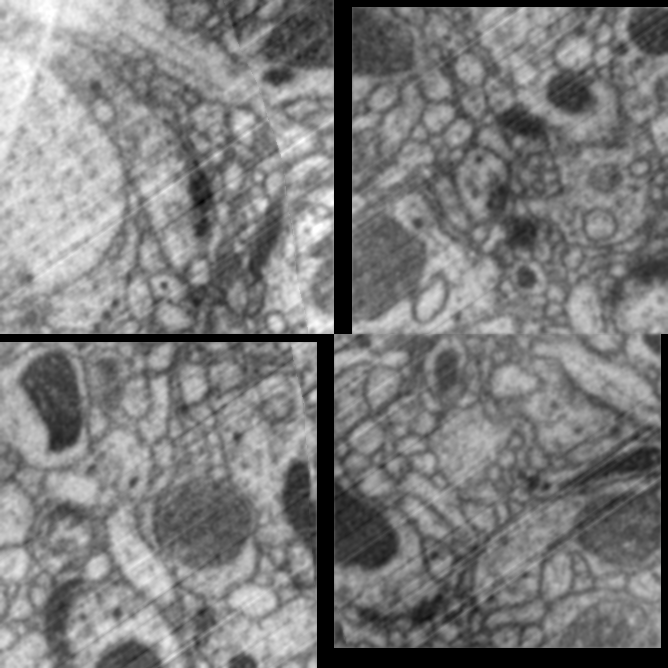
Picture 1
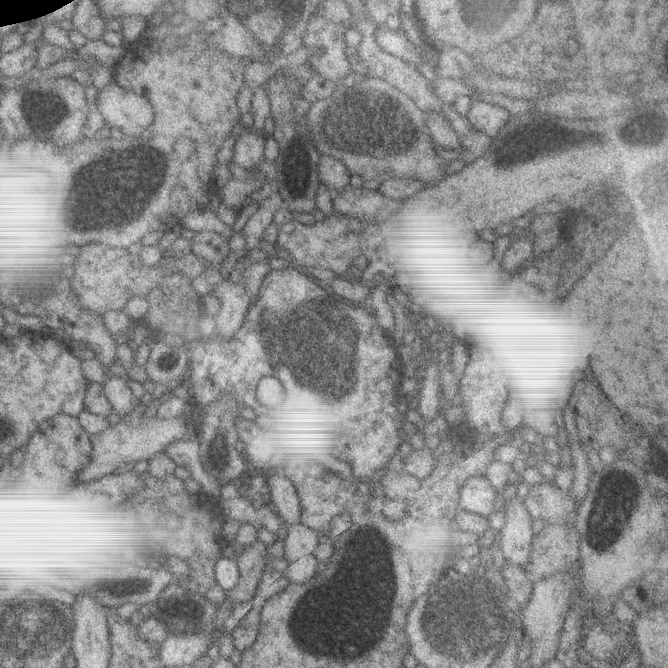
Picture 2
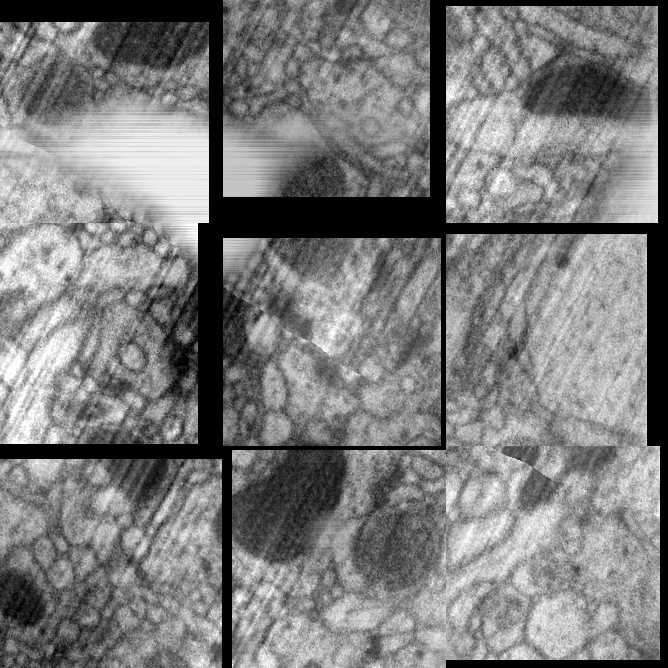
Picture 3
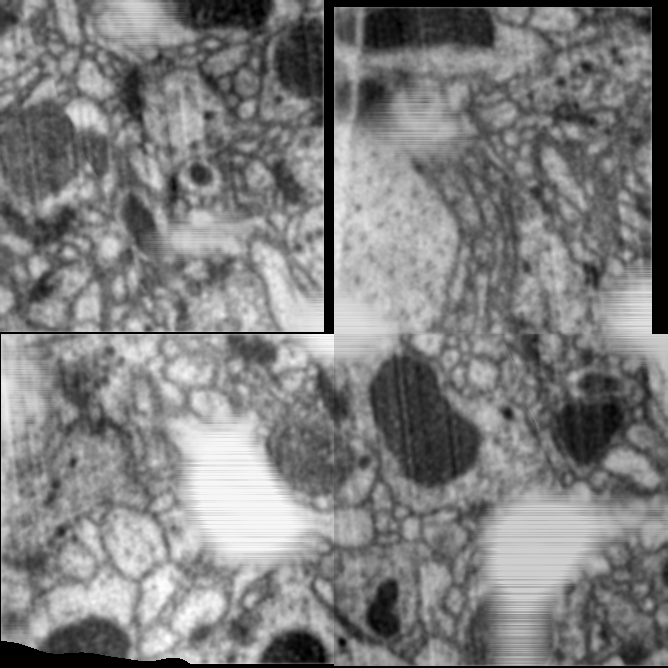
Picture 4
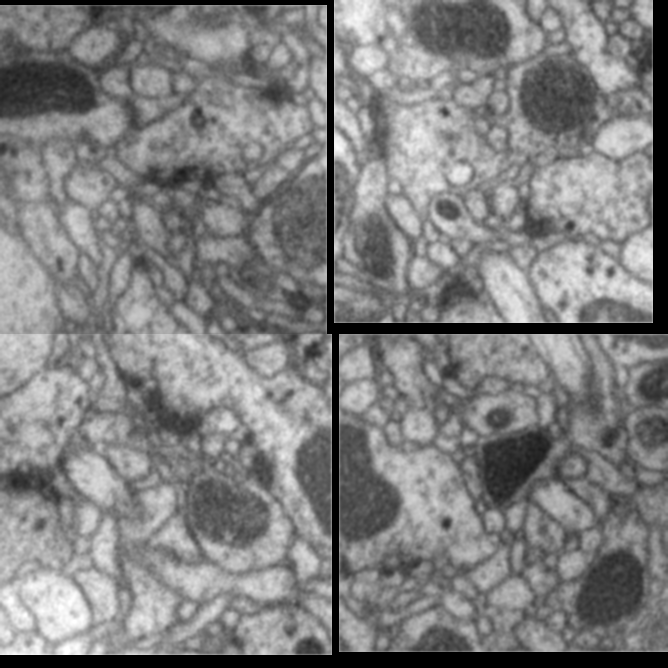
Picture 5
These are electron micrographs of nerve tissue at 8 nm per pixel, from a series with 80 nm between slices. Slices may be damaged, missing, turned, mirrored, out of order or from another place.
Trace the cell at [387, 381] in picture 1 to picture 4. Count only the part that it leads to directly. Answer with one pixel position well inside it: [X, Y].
[87, 306]

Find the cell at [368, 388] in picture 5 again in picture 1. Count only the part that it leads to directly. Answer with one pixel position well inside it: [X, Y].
[365, 438]

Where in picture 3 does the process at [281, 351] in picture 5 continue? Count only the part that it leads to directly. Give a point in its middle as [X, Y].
[376, 400]

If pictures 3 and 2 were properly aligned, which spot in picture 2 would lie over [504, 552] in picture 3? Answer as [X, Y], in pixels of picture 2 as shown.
[595, 588]

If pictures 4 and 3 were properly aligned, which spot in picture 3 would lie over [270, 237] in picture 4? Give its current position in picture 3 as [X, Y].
[99, 264]

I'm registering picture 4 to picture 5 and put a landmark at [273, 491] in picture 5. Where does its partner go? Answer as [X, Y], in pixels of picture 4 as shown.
[350, 430]

